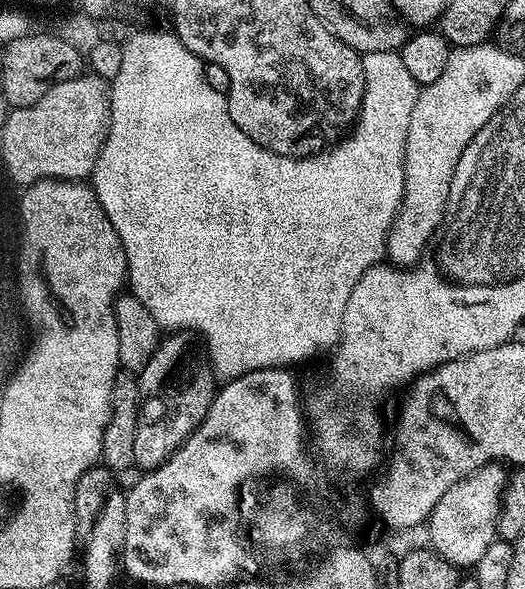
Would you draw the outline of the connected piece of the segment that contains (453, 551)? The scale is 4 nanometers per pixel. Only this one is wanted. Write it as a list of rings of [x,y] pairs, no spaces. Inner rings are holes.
[[[502,466],[482,467],[469,477],[457,481],[457,485],[453,485],[453,489],[449,489],[449,493],[437,501],[429,520],[429,543],[436,554],[458,569],[474,568],[475,563],[481,561],[485,549],[489,549],[489,545],[497,539],[495,526],[507,476],[508,472]]]

